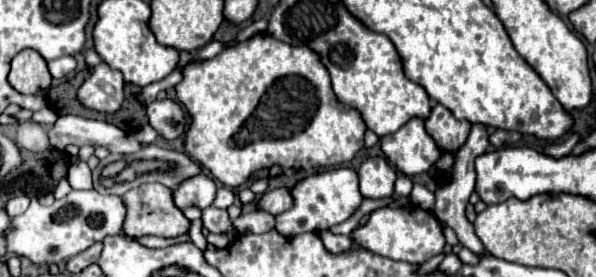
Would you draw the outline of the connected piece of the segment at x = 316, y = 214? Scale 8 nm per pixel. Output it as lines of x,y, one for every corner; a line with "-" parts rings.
335,169
319,173
315,177
307,177
299,181
291,193
295,199
293,209
275,217
277,219
275,229
283,237
295,237
307,231
323,231
333,225
339,225
347,221
363,203
363,195
359,193
359,177
353,169

